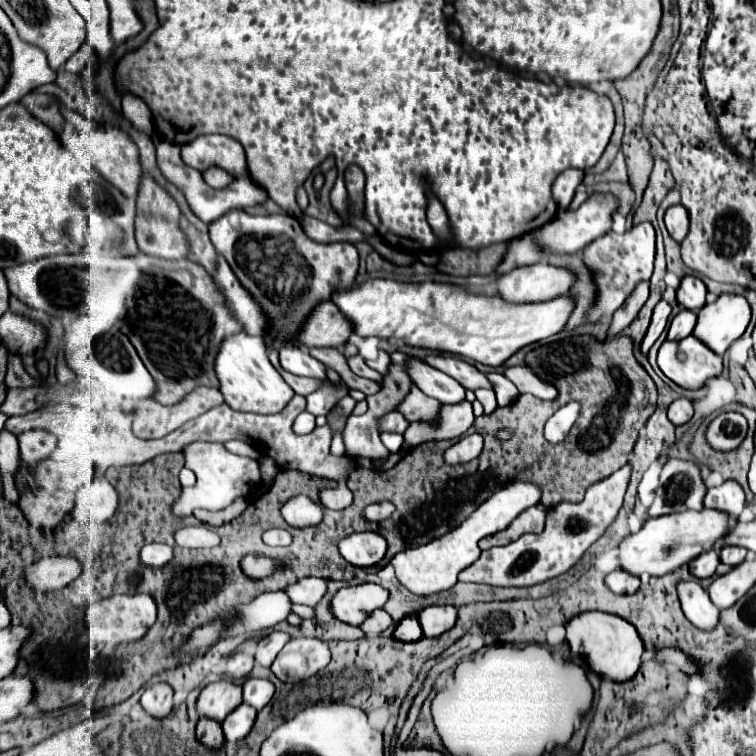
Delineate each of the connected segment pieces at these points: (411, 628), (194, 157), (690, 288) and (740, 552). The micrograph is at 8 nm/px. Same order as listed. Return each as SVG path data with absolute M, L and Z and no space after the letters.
M411 615L411 617L401 619L401 621L397 623L395 631L393 631L393 637L395 637L397 641L419 641L419 639L423 637L423 633L421 633L421 627L419 627L417 617Z
M203 135L181 147L181 159L201 173L209 167L221 167L231 177L247 173L243 147L227 135Z
M683 277L681 285L677 289L677 303L683 309L699 311L705 305L705 295L707 295L707 287L703 285L701 279L697 279L697 277Z
M723 547L721 549L721 561L731 567L739 565L745 559L745 555L747 555L747 551L743 547Z

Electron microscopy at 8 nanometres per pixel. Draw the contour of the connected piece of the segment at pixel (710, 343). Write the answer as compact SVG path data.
M723 293L699 311L693 335L717 355L723 355L725 349L745 333L749 319L751 307L743 295Z

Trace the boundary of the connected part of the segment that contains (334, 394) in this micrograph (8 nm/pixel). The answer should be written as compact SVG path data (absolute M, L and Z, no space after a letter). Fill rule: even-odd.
M325 381L325 387L317 389L315 393L307 395L307 411L313 413L315 417L317 415L327 415L329 409L341 399L347 395L347 385L343 387L335 387L333 383Z

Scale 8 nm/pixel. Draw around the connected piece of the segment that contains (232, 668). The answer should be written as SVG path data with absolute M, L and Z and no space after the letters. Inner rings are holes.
M235 653L235 655L227 661L227 677L233 679L233 681L245 679L245 677L251 673L253 665L255 665L253 655L247 655L247 653Z

